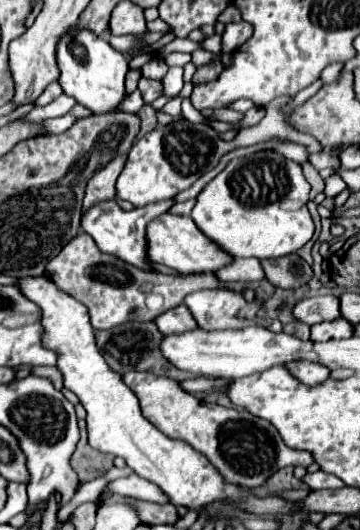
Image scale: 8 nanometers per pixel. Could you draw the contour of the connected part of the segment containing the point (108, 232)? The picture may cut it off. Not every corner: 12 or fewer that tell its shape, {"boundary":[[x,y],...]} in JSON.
{"boundary":[[116,201],[96,203],[82,229],[102,253],[142,271],[146,227],[174,201],[122,211]]}

